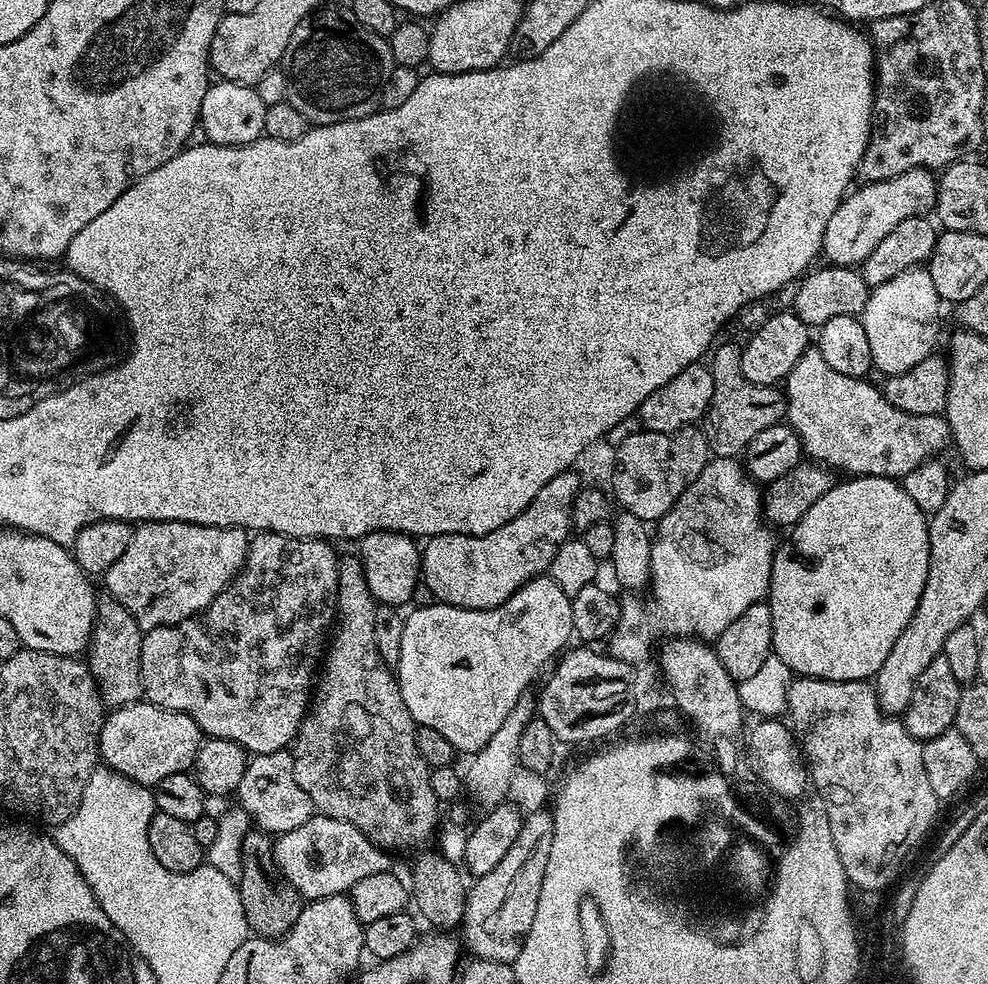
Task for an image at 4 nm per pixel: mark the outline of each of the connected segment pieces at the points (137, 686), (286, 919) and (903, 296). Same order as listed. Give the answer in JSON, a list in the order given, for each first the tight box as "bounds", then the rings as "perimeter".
[{"bounds":[86,595,144,709],"perimeter":[[[101,595],[96,601],[96,617],[92,638],[86,649],[86,663],[100,689],[100,698],[109,709],[122,708],[127,704],[141,703],[142,686],[142,638],[144,632],[134,622],[130,610],[112,596]]]},{"bounds":[238,830,302,938],"perimeter":[[[250,830],[242,842],[242,878],[238,881],[242,910],[249,929],[255,935],[279,938],[287,934],[298,922],[302,897],[298,890],[280,872],[273,850],[274,840],[269,833]]]},{"bounds":[858,266,942,376],"perimeter":[[[917,266],[900,272],[890,282],[882,282],[882,286],[871,289],[864,311],[858,319],[866,330],[866,338],[870,341],[872,363],[881,368],[888,376],[897,376],[922,362],[922,358],[933,355],[936,335],[940,332],[940,307],[942,301],[938,290],[934,290],[934,278],[930,278],[927,267]]]}]

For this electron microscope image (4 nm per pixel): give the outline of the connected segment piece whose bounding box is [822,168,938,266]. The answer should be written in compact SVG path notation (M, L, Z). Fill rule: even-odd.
M915 168L906 174L894 178L879 180L873 184L861 183L855 190L849 191L844 201L834 210L830 222L826 222L826 234L822 256L828 264L859 266L874 252L874 246L898 222L906 222L911 216L923 216L936 207L936 186L938 180L929 169ZM857 191L857 192L856 192Z

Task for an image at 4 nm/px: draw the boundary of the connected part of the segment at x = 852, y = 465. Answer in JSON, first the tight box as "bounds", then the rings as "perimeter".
{"bounds":[786,346,952,481],"perimeter":[[[810,346],[794,362],[794,370],[790,370],[786,381],[786,399],[788,410],[786,422],[800,439],[803,455],[809,461],[823,464],[837,473],[854,476],[885,476],[899,481],[910,470],[918,470],[927,460],[935,460],[941,455],[944,447],[949,447],[952,431],[943,415],[906,414],[906,410],[898,410],[898,406],[890,406],[879,387],[871,384],[871,379],[859,376],[838,374],[826,358],[822,358],[819,347]]]}

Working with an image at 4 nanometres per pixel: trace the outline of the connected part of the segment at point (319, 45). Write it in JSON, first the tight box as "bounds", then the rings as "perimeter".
{"bounds":[282,11,394,126],"perimeter":[[[317,11],[294,26],[294,34],[290,34],[290,42],[282,61],[282,71],[288,83],[287,100],[294,106],[294,110],[302,110],[308,121],[316,126],[366,118],[377,111],[381,107],[382,90],[394,67],[392,46],[385,37],[376,36],[347,15],[344,17],[336,12],[324,11]]]}

